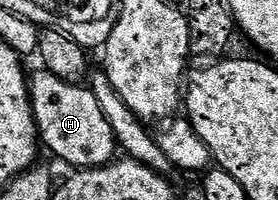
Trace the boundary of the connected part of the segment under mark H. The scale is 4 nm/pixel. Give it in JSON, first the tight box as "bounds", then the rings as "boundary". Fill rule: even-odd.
{"bounds":[28,70,118,168],"boundary":[[[37,70],[36,75],[28,78],[28,96],[32,100],[32,115],[36,117],[39,141],[48,145],[54,157],[72,166],[99,168],[109,165],[117,157],[118,143],[110,128],[110,120],[102,116],[102,108],[92,89],[62,80],[49,70]]]}

